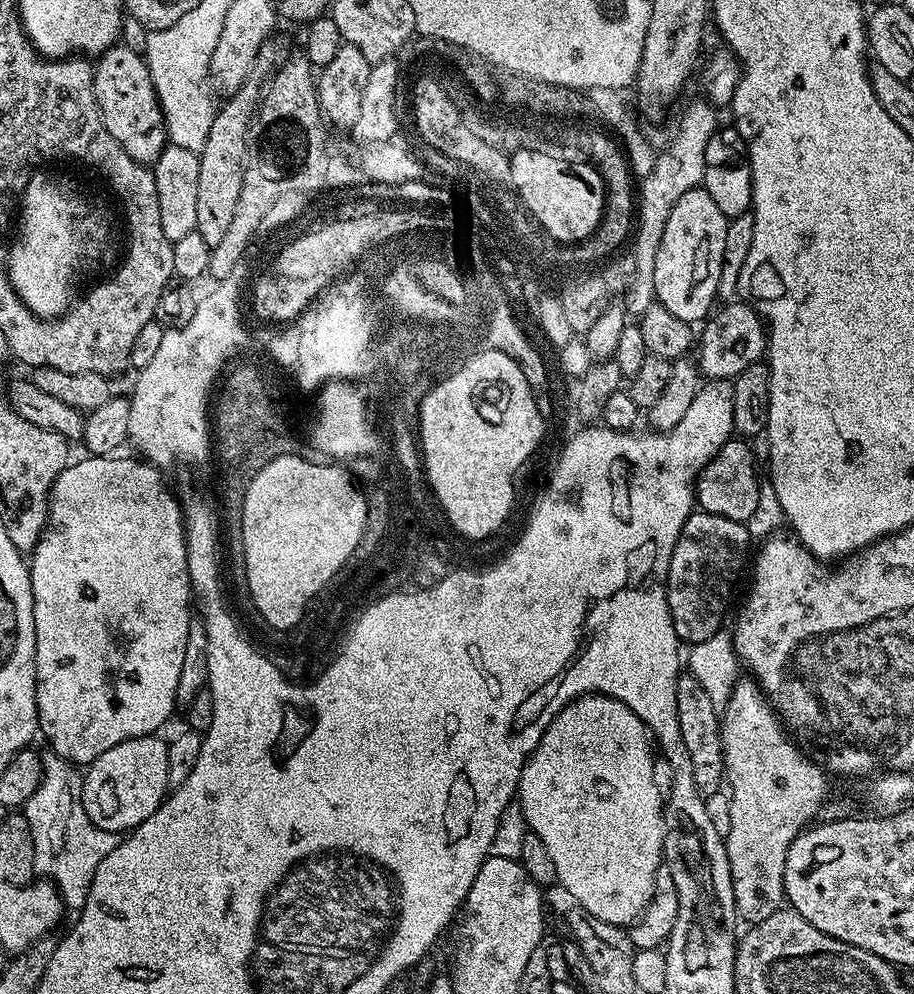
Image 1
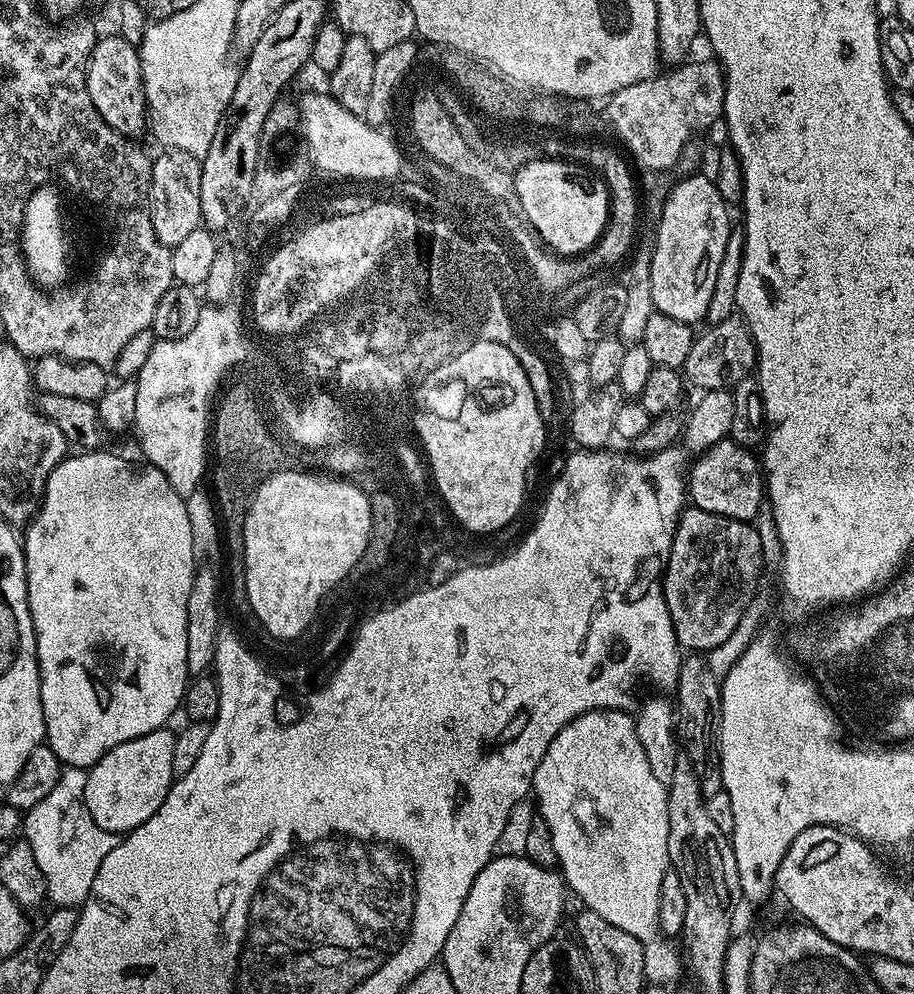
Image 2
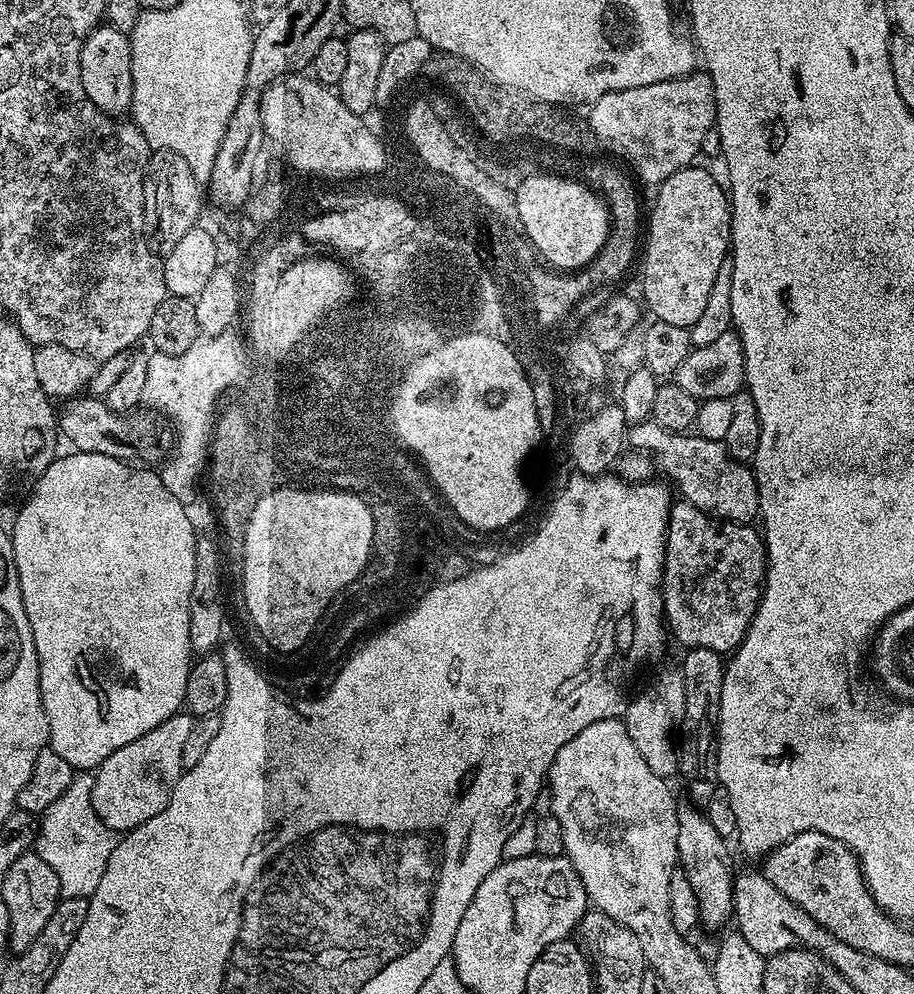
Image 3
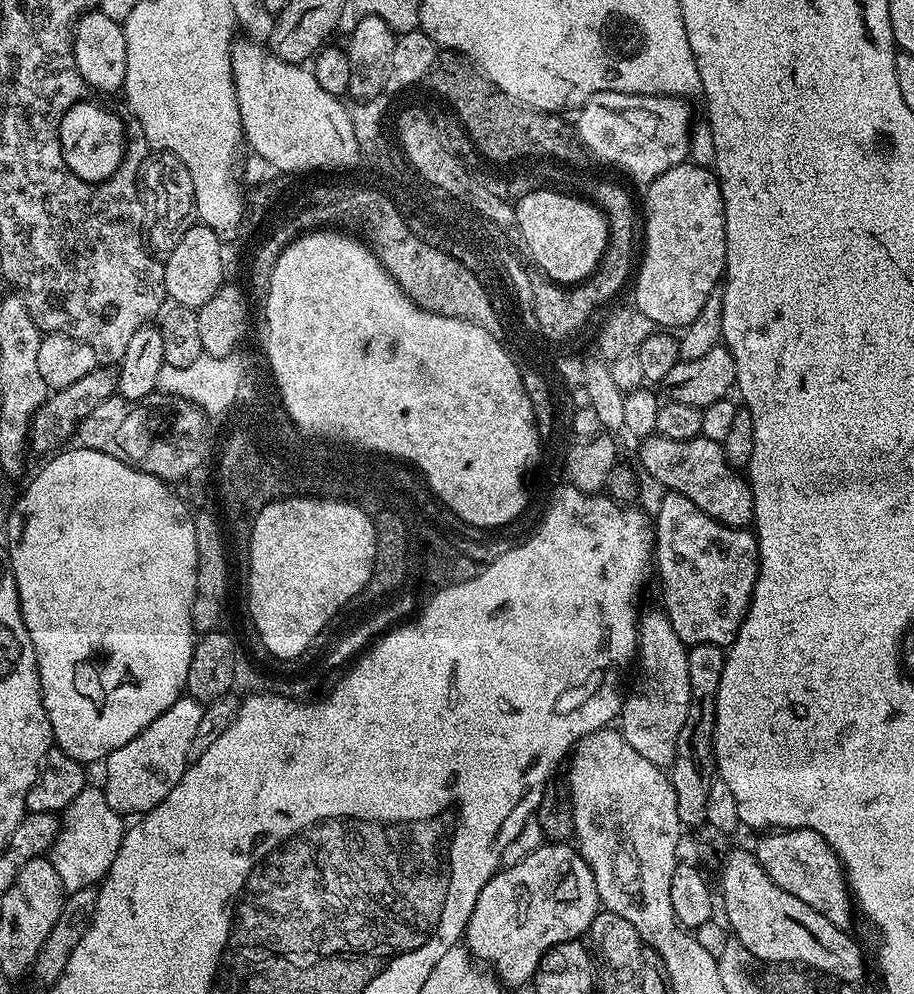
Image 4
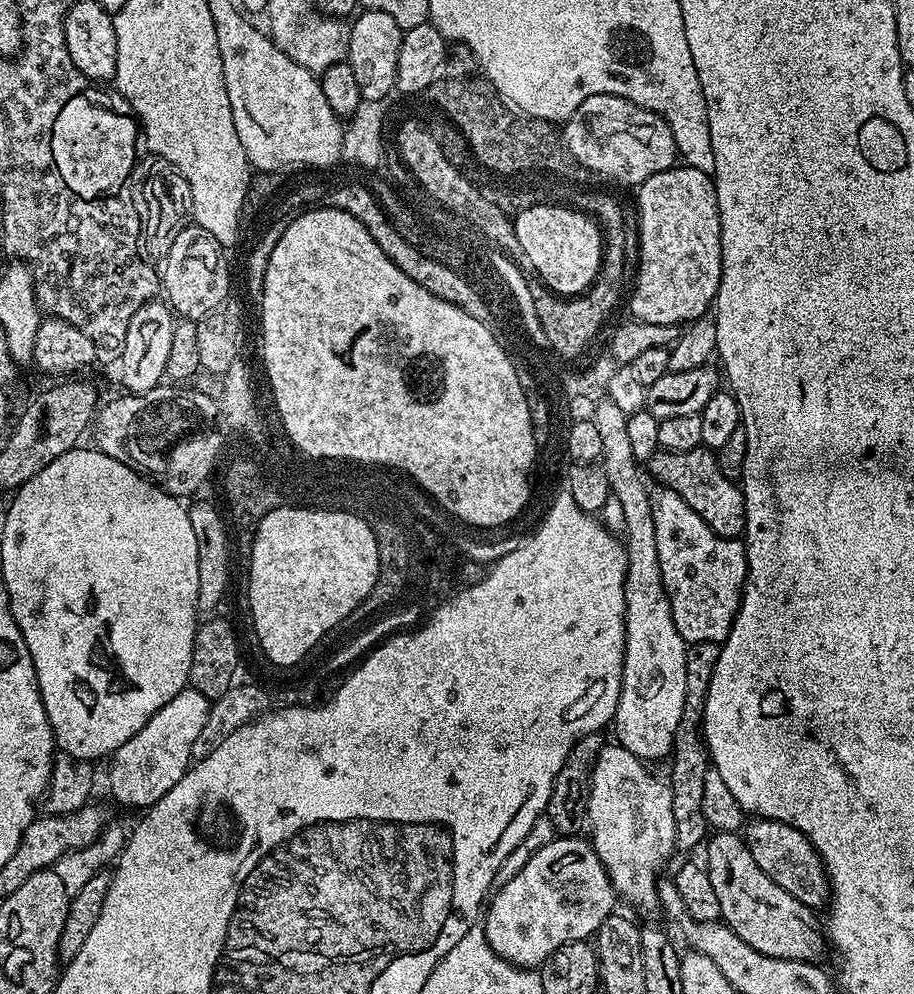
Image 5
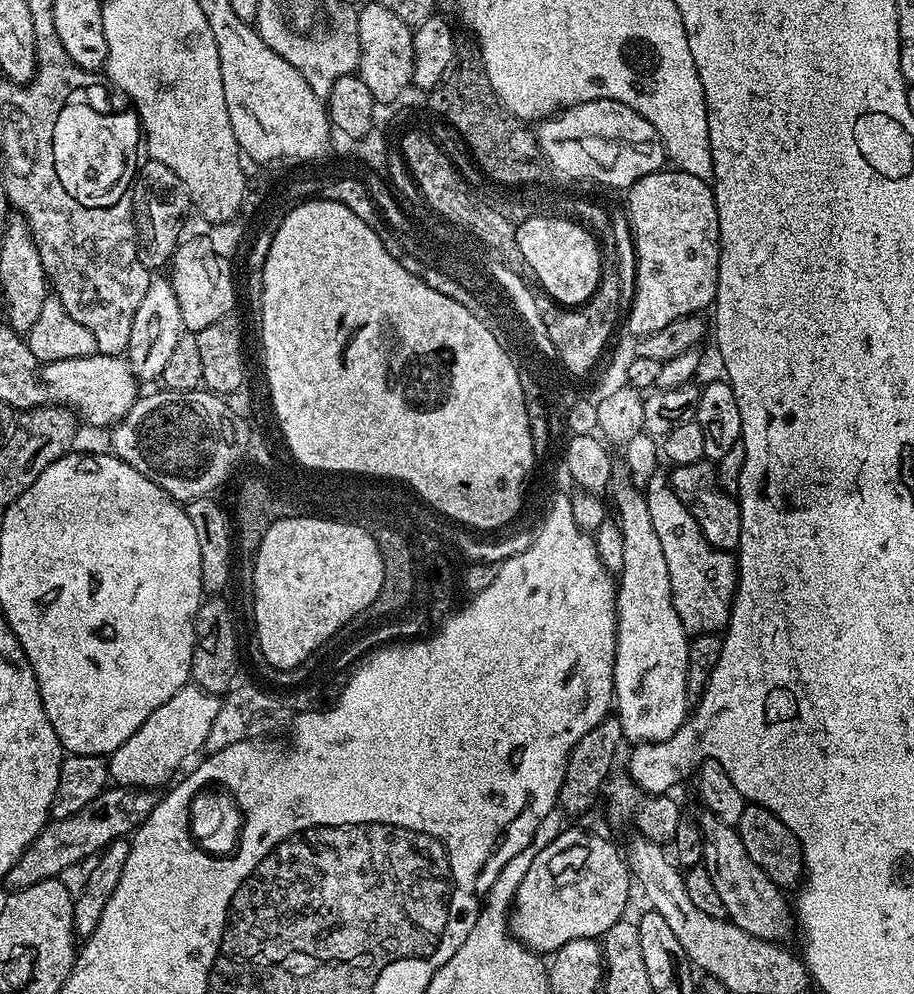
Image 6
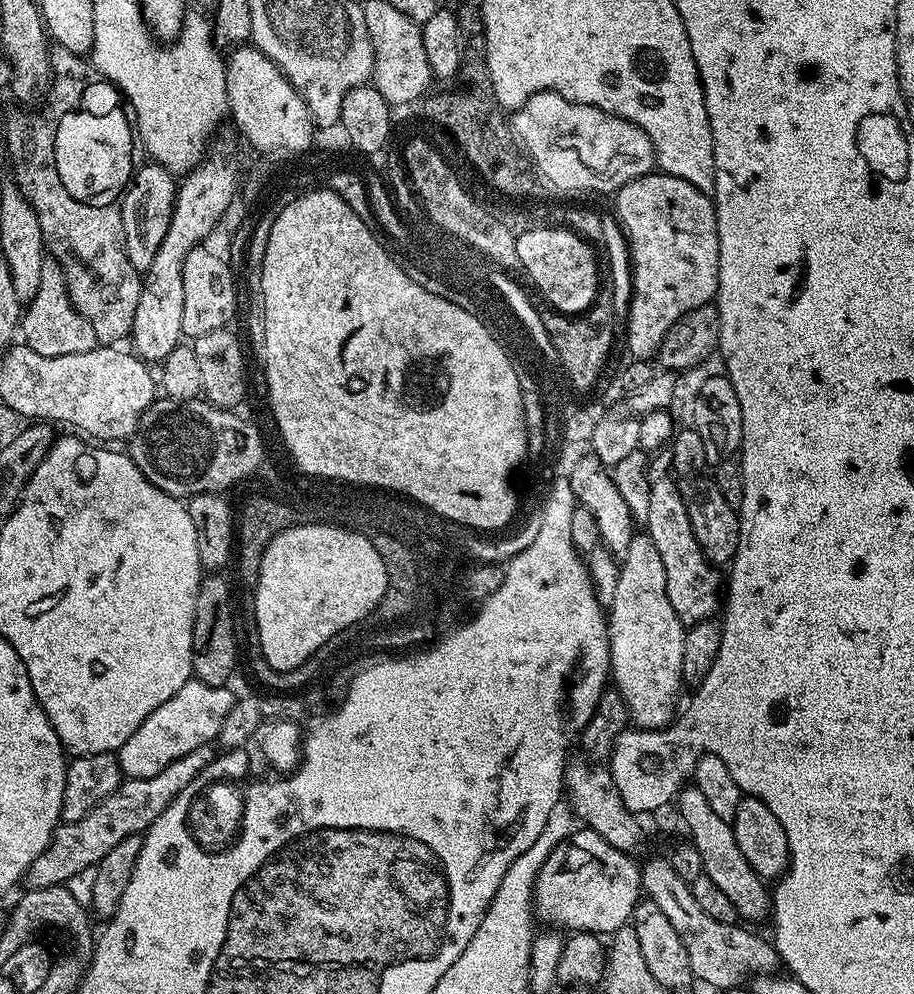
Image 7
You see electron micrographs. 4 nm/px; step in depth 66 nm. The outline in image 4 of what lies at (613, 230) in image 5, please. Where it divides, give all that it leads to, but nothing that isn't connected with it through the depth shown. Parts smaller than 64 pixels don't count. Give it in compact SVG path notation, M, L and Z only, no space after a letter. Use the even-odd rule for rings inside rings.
M603 178L598 189L592 193L595 200L604 203L601 212L608 219L608 245L604 248L600 265L578 284L565 286L549 280L539 287L537 309L548 336L565 336L576 327L587 329L588 320L601 311L599 308L610 303L627 284L629 287L633 279L634 265L638 260L638 208L632 205L631 194L622 185L612 182Z

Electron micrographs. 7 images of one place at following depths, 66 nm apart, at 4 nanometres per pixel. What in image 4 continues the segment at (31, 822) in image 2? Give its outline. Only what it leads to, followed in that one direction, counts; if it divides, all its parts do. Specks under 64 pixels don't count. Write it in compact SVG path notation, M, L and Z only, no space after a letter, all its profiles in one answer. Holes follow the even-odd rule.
M86 786L82 794L78 794L78 798L74 798L74 802L70 802L70 806L64 809L60 833L56 835L56 841L52 843L50 849L52 865L54 870L58 870L58 878L62 878L65 893L99 885L104 875L110 870L110 866L114 866L114 858L118 858L118 850L122 846L122 838L126 831L125 817L115 812L106 802L103 787L92 787Z

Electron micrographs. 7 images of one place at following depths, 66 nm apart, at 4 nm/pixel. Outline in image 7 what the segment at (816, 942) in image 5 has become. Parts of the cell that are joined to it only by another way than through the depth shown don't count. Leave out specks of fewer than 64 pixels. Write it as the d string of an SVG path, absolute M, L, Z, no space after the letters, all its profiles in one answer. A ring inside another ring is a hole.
M694 784L685 785L676 797L676 805L680 812L681 823L690 832L690 842L702 854L703 868L706 876L717 883L726 893L726 898L734 903L737 915L744 921L764 919L771 909L770 890L763 877L757 875L734 838L732 825L729 821L719 818L710 807L710 802L703 796L702 790Z

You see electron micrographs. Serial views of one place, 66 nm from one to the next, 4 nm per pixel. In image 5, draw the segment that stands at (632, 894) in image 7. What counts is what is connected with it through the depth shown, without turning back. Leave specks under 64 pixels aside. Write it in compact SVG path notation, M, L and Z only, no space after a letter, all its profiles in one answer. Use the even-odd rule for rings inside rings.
M580 836L554 838L495 892L482 916L486 938L503 960L533 970L571 940L595 937L604 919L613 915L612 907L618 904L612 879L591 843Z

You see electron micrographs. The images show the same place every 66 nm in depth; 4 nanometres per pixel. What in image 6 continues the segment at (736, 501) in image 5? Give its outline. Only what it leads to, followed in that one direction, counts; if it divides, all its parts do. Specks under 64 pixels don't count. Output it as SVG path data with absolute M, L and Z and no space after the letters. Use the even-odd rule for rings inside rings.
M703 459L693 464L677 464L671 471L670 483L674 494L678 494L686 510L690 510L706 542L710 542L710 546L721 548L723 552L739 549L742 534L740 502L733 493L724 491L724 487L720 485L717 469L707 459Z

